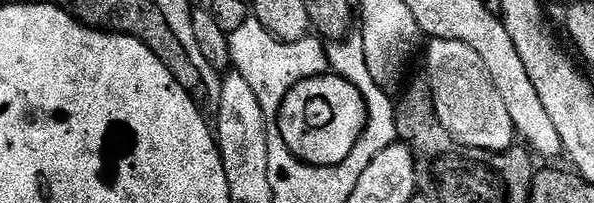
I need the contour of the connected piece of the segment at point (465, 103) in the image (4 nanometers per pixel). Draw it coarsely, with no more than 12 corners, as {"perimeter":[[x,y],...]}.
{"perimeter":[[428,45],[425,78],[446,132],[503,152],[517,133],[481,56]]}

